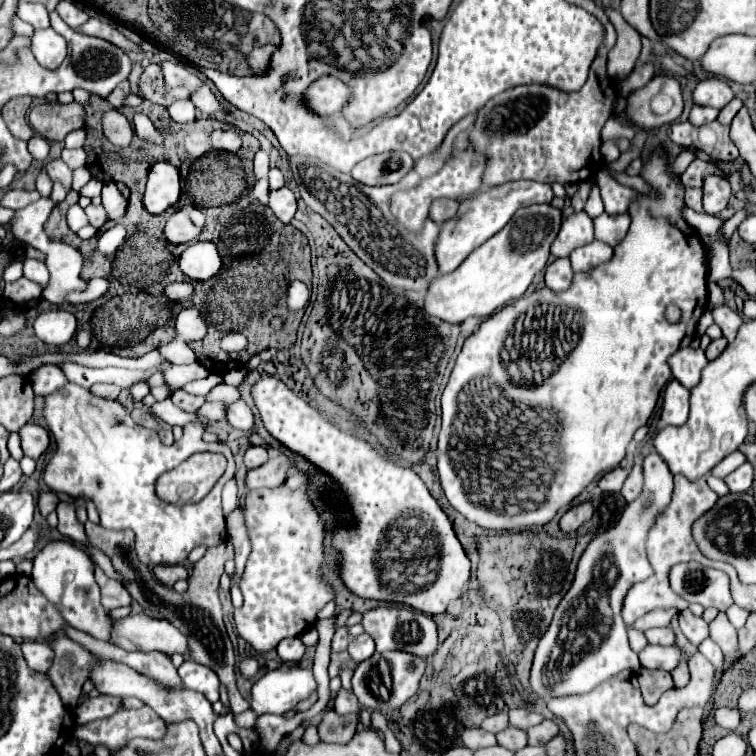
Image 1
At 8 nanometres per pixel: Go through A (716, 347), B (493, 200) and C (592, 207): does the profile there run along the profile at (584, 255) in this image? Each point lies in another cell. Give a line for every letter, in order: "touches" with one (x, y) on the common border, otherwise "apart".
A: apart
B: apart
C: apart

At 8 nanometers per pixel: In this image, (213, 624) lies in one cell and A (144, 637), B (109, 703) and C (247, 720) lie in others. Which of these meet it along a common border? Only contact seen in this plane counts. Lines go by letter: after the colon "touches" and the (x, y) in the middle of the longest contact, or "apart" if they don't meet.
A: touches (181, 632)
B: apart
C: touches (242, 710)

